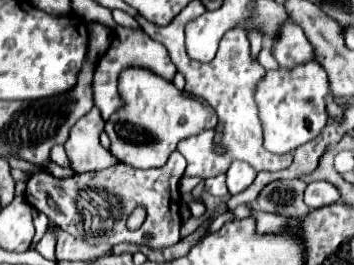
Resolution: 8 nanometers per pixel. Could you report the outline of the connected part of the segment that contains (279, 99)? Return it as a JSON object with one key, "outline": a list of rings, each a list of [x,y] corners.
{"outline":[[[319,62],[297,66],[295,70],[279,68],[275,72],[267,72],[263,82],[257,86],[259,116],[263,118],[265,130],[265,148],[273,154],[287,154],[311,142],[327,124],[327,110],[325,110],[327,94],[329,94],[327,72]]]}

